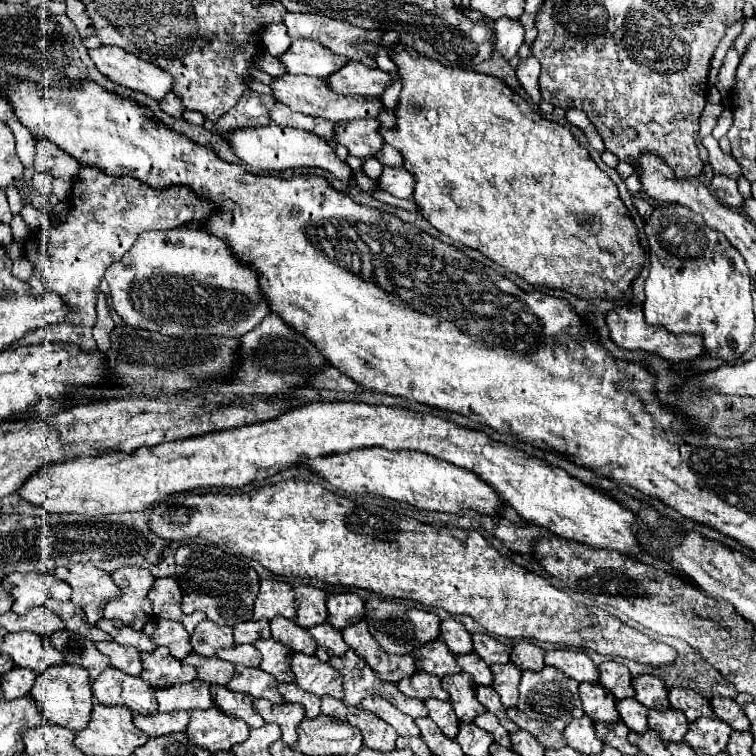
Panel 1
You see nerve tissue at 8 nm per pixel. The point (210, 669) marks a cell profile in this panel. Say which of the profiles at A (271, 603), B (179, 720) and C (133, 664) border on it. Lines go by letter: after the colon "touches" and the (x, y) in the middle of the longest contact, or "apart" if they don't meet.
A: apart
B: apart
C: apart

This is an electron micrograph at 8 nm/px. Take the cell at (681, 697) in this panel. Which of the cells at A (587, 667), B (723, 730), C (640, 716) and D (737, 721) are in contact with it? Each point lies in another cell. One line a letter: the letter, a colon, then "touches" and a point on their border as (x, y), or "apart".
A: apart
B: touches (702, 716)
C: apart
D: touches (711, 708)

